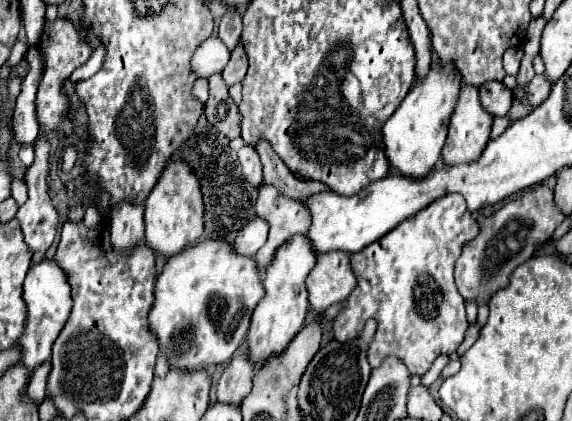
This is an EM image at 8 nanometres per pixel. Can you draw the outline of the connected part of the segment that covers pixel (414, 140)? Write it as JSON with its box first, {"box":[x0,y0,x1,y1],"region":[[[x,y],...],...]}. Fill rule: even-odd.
{"box":[381,63,463,177],"region":[[[433,63],[423,81],[419,79],[409,89],[407,97],[401,101],[401,105],[389,117],[381,131],[385,141],[385,153],[393,169],[407,177],[425,177],[433,169],[441,155],[441,147],[447,139],[447,127],[459,101],[459,89],[463,83],[459,79],[461,77],[455,71],[455,65]]]}

